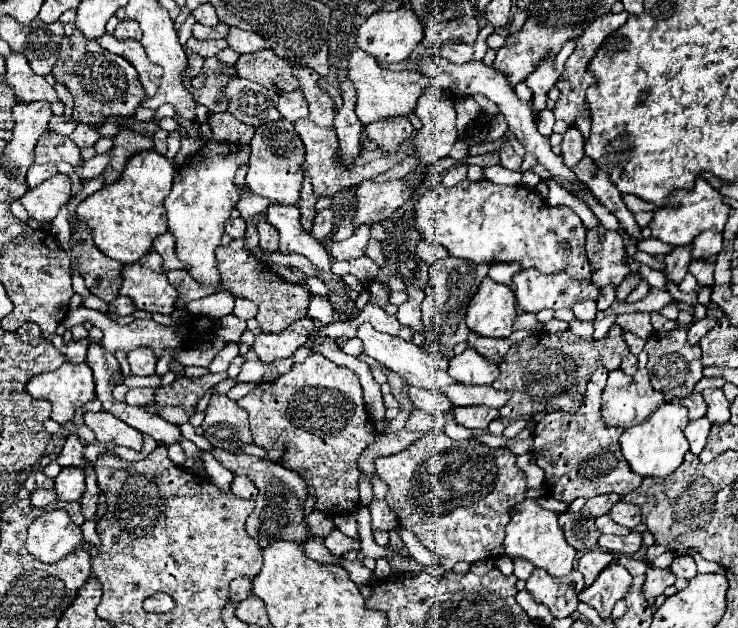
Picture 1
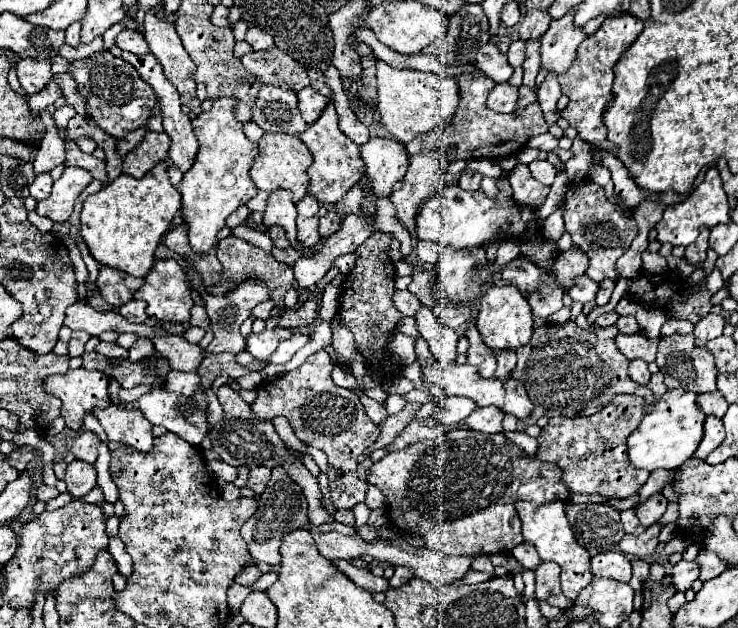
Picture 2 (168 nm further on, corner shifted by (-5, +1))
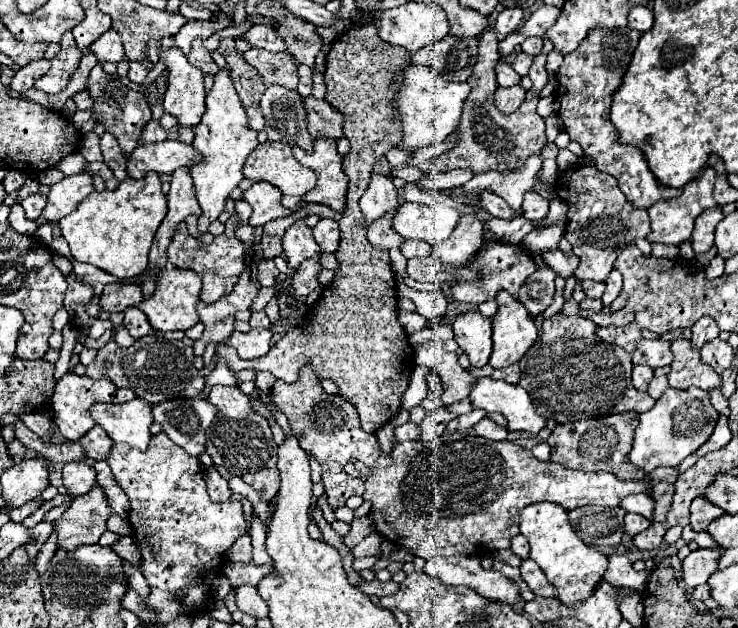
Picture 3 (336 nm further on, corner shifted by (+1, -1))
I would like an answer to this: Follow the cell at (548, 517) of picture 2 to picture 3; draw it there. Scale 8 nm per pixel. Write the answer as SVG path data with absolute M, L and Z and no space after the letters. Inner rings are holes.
M532 504L520 512L520 534L530 542L530 558L540 564L546 578L556 586L558 600L572 606L580 600L586 600L594 586L602 580L604 570L608 568L606 556L592 546L586 546L576 532L572 530L566 510L560 504Z

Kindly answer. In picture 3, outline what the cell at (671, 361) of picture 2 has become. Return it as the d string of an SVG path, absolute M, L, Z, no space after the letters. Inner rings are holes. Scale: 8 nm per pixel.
M674 340L670 348L674 362L668 372L668 382L672 388L684 390L696 386L700 390L714 390L720 386L720 374L700 360L698 352L690 346L690 340Z

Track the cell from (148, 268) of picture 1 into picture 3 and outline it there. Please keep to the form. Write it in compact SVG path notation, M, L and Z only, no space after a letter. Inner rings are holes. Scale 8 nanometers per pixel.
M162 270L156 276L156 290L150 298L144 298L138 308L148 316L152 328L156 330L188 330L198 322L196 314L196 302L200 296L202 288L202 278L194 270Z

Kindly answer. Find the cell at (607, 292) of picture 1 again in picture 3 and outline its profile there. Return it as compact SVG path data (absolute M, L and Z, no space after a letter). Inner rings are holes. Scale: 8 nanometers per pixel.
M582 282L582 290L588 298L602 298L604 294L604 282Z

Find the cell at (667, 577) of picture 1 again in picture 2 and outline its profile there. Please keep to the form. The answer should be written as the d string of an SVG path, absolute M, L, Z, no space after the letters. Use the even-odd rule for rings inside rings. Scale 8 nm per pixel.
M678 562L672 568L672 584L676 586L676 590L686 592L692 588L692 584L698 580L698 564L696 562Z

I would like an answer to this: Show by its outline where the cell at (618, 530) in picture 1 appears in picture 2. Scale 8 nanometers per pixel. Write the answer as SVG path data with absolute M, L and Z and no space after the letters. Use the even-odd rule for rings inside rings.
M624 510L622 512L622 524L624 524L624 530L628 534L642 534L646 530L646 526L642 526L638 520L636 510Z

